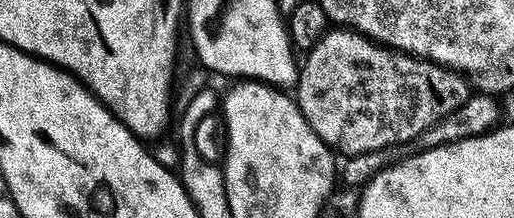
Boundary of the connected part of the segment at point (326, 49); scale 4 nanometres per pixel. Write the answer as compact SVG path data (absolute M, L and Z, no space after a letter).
M331 29L327 31L316 41L316 45L311 51L305 52L303 59L306 60L301 60L296 84L298 108L300 113L304 113L308 125L312 125L316 137L320 137L320 141L327 143L331 151L342 157L372 153L376 149L384 149L388 145L396 145L409 139L415 139L420 133L424 133L424 129L428 129L433 123L440 121L442 116L452 113L452 109L464 105L464 101L472 94L471 84L461 71L451 71L449 67L444 67L441 63L433 63L431 59L419 59L416 55L408 55L404 51L395 51L392 47L383 47L381 43L375 43L367 35L349 29Z

